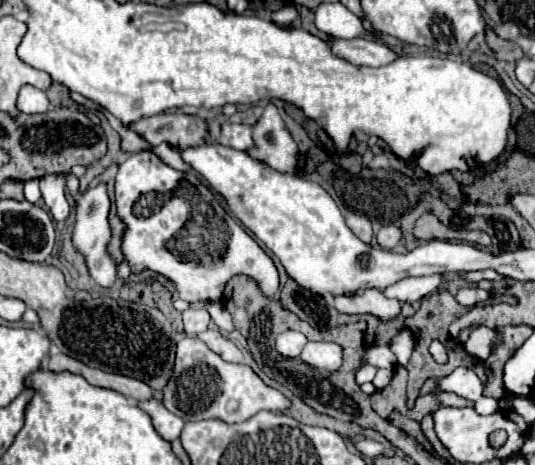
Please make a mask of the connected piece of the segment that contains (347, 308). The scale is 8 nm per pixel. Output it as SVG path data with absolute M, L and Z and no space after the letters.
M367 289L363 295L349 295L349 297L333 297L333 305L341 313L369 313L381 321L397 319L401 315L401 303L397 299L387 299L377 289Z

